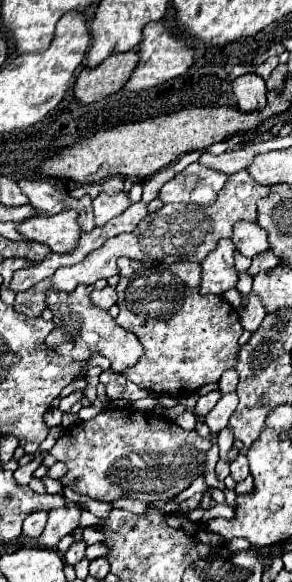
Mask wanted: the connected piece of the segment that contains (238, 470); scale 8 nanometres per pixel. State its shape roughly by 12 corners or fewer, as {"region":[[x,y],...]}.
{"region":[[247,455],[231,463],[231,477],[243,481],[249,475]]}

